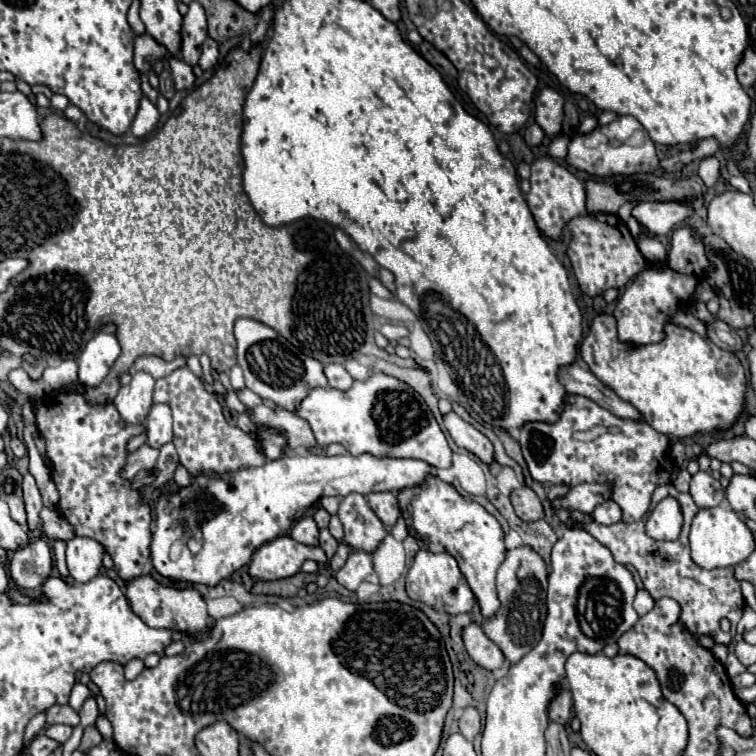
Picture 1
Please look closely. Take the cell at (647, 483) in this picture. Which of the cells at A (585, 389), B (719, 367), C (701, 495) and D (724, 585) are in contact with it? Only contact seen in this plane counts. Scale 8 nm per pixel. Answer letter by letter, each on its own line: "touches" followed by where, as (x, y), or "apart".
A: touches (605, 408)
B: touches (657, 430)
C: apart
D: touches (636, 520)

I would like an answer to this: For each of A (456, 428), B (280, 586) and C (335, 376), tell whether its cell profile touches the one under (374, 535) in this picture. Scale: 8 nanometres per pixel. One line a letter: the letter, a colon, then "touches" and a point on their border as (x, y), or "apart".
A: apart
B: apart
C: apart

